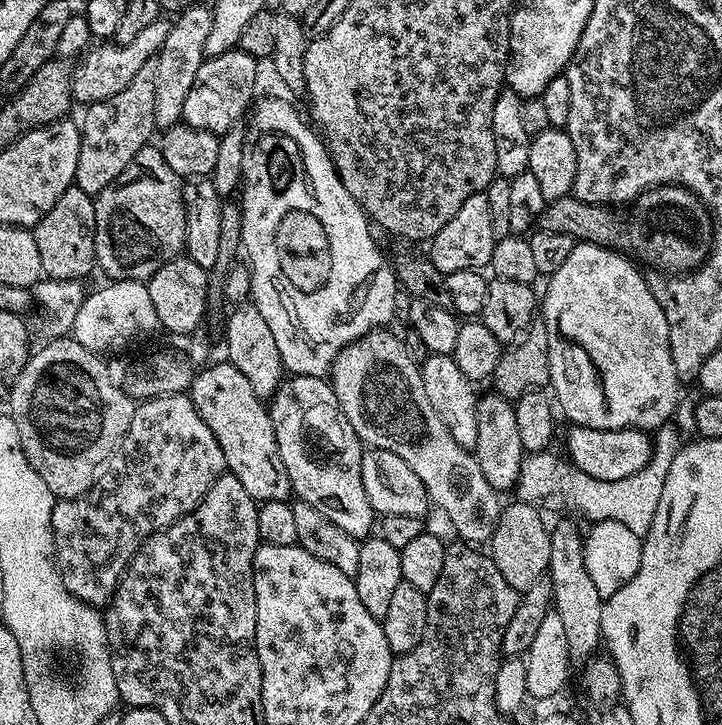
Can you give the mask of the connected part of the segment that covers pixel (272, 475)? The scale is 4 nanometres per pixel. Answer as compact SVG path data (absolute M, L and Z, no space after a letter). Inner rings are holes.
M231 362L223 363L209 363L193 375L190 395L194 406L198 410L198 414L202 414L202 422L206 422L206 426L210 426L214 438L218 438L218 446L222 446L227 471L236 476L238 482L242 482L242 486L246 486L246 494L253 496L257 502L288 500L293 495L292 482L288 477L286 466L282 462L282 454L278 450L278 438L274 434L269 409L266 407L265 401L260 400L254 394L250 382L246 382L246 374L242 374L242 370L238 370Z

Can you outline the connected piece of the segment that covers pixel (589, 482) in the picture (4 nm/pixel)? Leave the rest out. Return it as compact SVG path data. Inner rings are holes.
M661 426L655 429L652 455L648 463L634 474L617 480L599 480L575 470L568 470L564 477L559 477L558 488L580 512L592 516L593 521L617 520L630 530L639 533L652 525L654 514L658 510L658 498L662 498L662 486L666 486L666 474L670 474L670 462L678 454L682 439L672 426Z

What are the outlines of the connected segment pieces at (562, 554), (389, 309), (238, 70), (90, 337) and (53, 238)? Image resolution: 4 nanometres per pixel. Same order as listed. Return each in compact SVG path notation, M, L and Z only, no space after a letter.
M568 520L551 529L551 552L548 579L552 584L552 603L566 628L566 646L573 661L584 662L601 647L602 610L605 599L598 594L585 566L583 537Z
M303 115L296 119L296 188L294 190L242 190L243 209L243 251L250 261L252 273L251 299L259 308L262 318L266 318L266 326L270 326L270 334L274 334L274 342L278 342L278 350L281 358L284 359L284 367L289 373L298 376L319 376L323 377L329 371L333 363L333 353L328 353L324 348L312 348L315 344L320 344L323 340L328 340L332 336L332 331L339 326L340 320L347 318L350 308L356 311L356 333L357 337L368 335L369 332L379 329L381 326L388 326L392 320L392 315L396 312L396 292L398 293L398 281L395 271L384 261L382 253L376 249L376 240L372 237L373 225L362 207L361 201L352 196L352 188L344 185L340 181L340 176L336 173L336 168L332 165L332 160L328 157L328 152L324 149L322 141L316 137L314 129L308 125L308 120Z
M241 50L205 58L198 70L198 78L194 78L194 86L190 86L190 94L182 105L183 123L194 126L198 130L217 134L226 133L231 128L237 127L241 123L240 119L243 118L244 111L246 116L249 109L253 107L252 95L256 92L256 66L258 66L258 60L250 53Z
M117 280L105 283L105 288L100 288L97 292L89 291L84 297L82 306L72 323L71 335L81 344L86 346L91 352L105 354L116 354L131 342L135 336L140 336L143 332L148 332L151 328L157 327L156 315L154 314L154 302L150 302L147 283L139 280Z
M75 186L66 190L58 202L32 228L42 254L42 270L49 280L83 281L97 267L96 201L86 190Z

